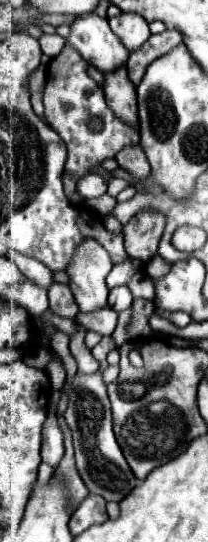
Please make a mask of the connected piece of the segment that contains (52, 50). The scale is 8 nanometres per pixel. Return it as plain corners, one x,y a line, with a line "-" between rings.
42,34
38,42
40,42
42,52
44,52
46,56
50,56
50,58
58,56
58,54
62,52
64,44
66,44
66,40
64,40
62,36
58,36
58,34

